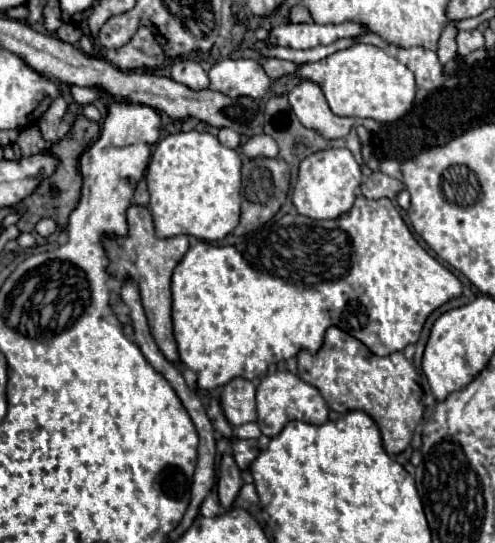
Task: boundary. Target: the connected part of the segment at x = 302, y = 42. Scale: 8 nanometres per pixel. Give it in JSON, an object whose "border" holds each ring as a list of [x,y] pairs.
{"border":[[[343,22],[343,24],[285,24],[275,26],[271,30],[271,36],[267,38],[269,44],[293,48],[293,50],[307,50],[315,48],[317,44],[331,44],[339,38],[351,38],[357,34],[363,34],[365,30],[359,24]]]}

